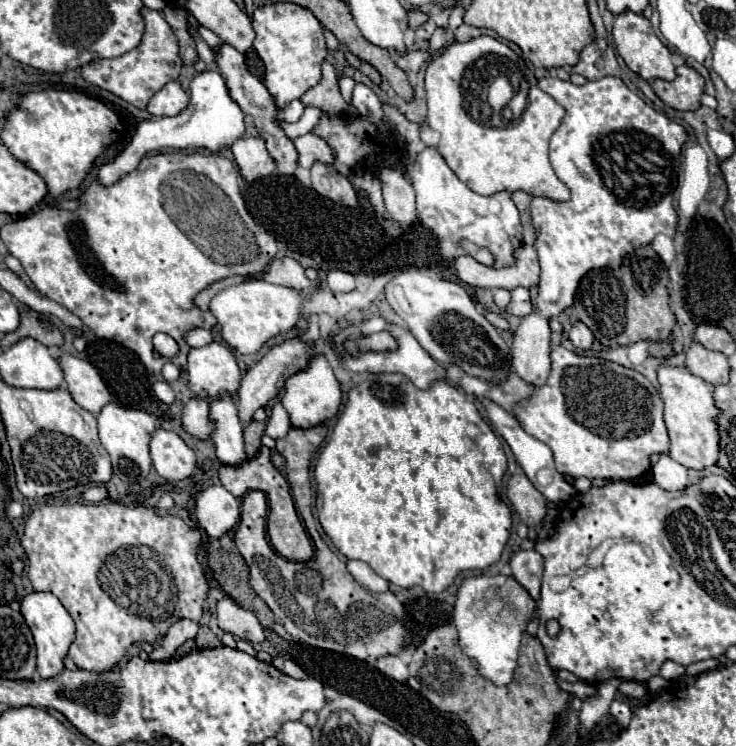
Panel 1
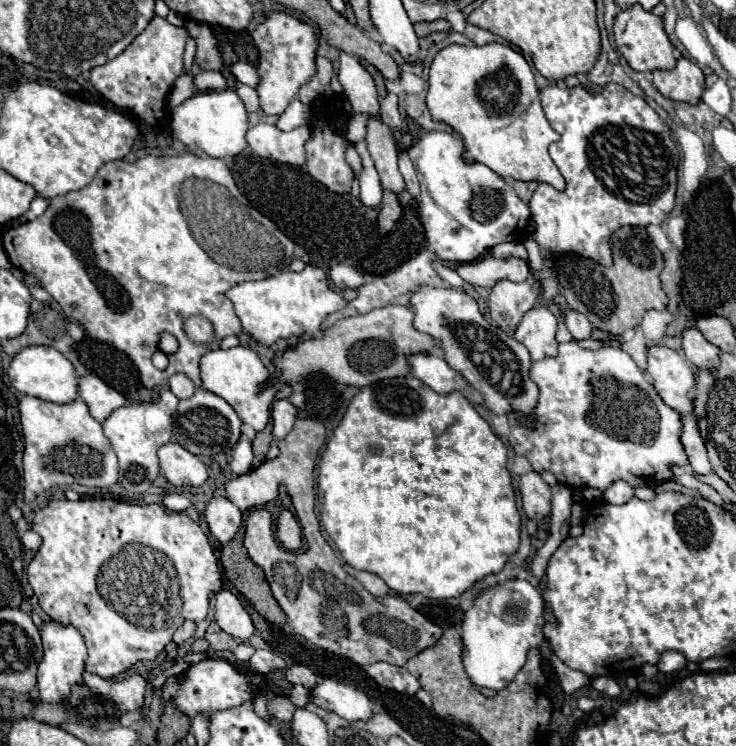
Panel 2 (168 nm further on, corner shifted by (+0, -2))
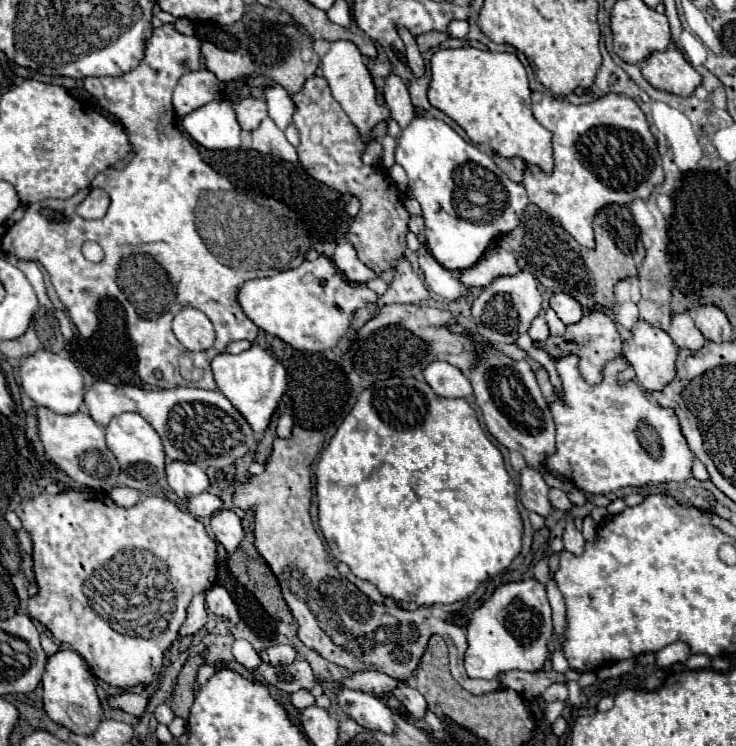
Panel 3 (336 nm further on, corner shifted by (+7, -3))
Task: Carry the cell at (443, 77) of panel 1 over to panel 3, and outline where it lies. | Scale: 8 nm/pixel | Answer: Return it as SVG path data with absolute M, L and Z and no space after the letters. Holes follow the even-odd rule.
M474 47L434 53L428 99L434 107L450 115L474 143L488 145L508 159L518 155L528 165L538 165L550 173L552 133L532 115L526 69L514 53L492 53Z

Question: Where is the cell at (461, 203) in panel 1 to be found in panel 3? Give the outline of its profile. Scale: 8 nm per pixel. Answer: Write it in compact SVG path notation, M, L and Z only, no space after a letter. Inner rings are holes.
M416 115L408 127L400 133L396 145L396 163L404 167L410 181L410 191L414 199L422 205L426 221L426 247L434 259L446 269L468 269L472 267L482 253L488 249L492 239L504 237L510 233L522 217L524 207L530 203L522 183L514 183L508 175L494 163L490 153L480 151L470 141L464 141L450 125L440 119Z

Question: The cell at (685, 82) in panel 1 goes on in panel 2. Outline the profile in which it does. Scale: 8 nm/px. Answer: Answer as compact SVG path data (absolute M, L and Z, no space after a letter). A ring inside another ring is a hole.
M679 58L673 70L655 70L653 84L665 98L697 104L705 90L705 76L697 64L687 58Z

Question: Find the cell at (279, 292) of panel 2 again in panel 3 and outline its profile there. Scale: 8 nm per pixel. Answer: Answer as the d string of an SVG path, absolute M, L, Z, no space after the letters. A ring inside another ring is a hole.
M328 257L304 261L296 269L276 273L266 279L246 281L238 289L238 303L244 313L266 333L272 333L298 351L324 351L350 329L352 317L368 303L376 303L378 295L360 283L350 283Z

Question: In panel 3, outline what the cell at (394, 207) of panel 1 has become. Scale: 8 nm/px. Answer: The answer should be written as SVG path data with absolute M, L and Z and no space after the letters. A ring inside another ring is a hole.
M332 41L328 53L322 57L322 71L324 77L332 89L334 99L342 105L342 109L346 111L346 115L352 119L352 123L358 127L358 131L366 137L370 133L370 129L382 121L390 117L390 111L387 107L380 107L376 101L376 87L372 83L372 75L368 71L368 67L362 61L362 53L358 51L358 47L352 41Z

